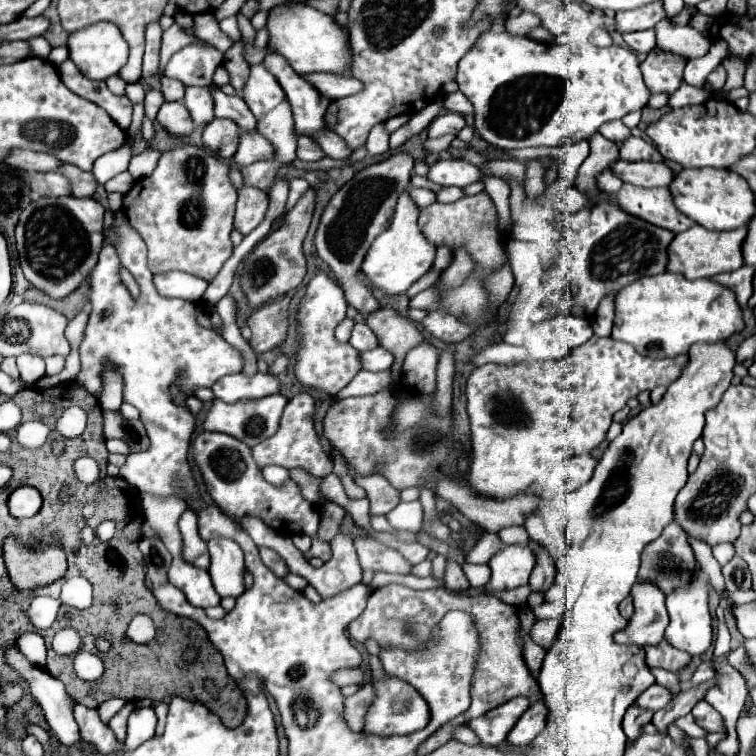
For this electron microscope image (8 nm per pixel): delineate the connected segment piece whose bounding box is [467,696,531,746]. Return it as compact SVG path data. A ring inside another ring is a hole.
M513 698L505 702L503 706L497 706L489 710L487 714L469 720L467 726L479 736L481 744L485 746L499 746L505 742L509 730L515 726L515 722L521 718L521 714L529 708L529 698Z

